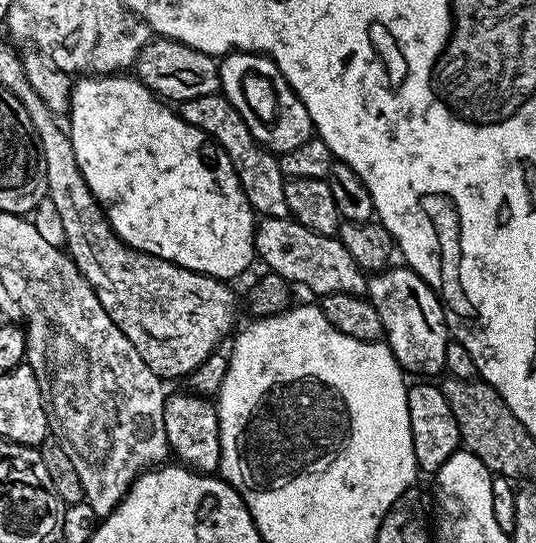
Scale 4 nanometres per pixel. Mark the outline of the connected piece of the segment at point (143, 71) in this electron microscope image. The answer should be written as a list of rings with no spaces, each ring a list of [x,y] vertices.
[[[152,38],[141,50],[141,54],[137,54],[133,72],[150,92],[167,102],[214,96],[220,91],[219,60],[176,40]]]

